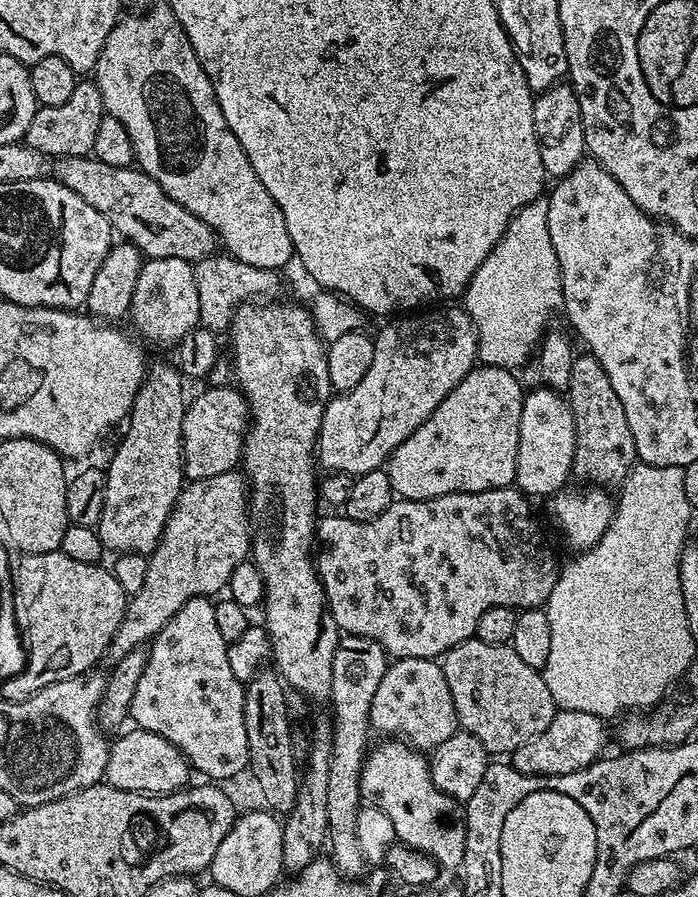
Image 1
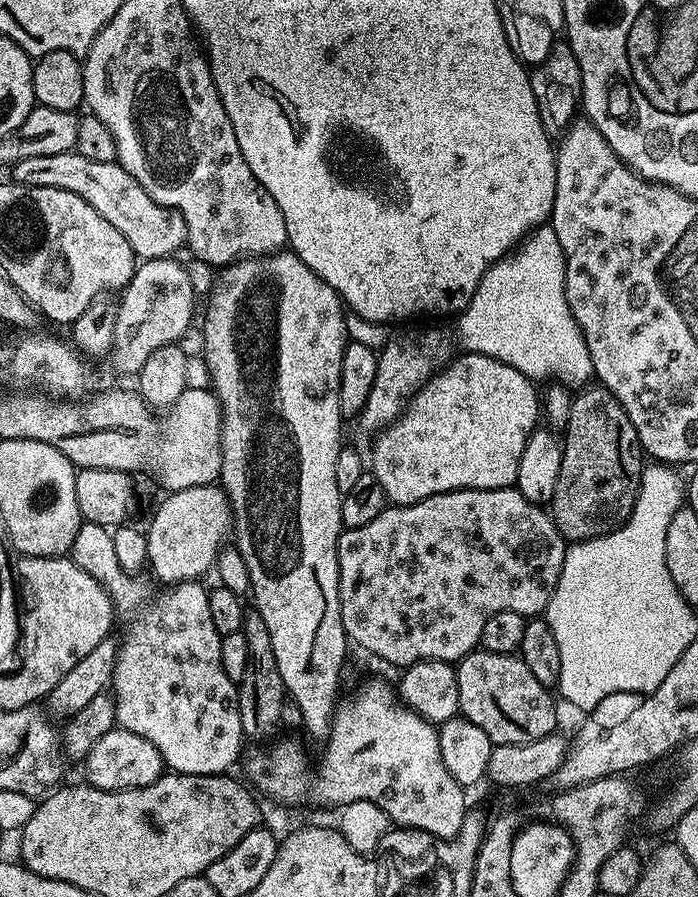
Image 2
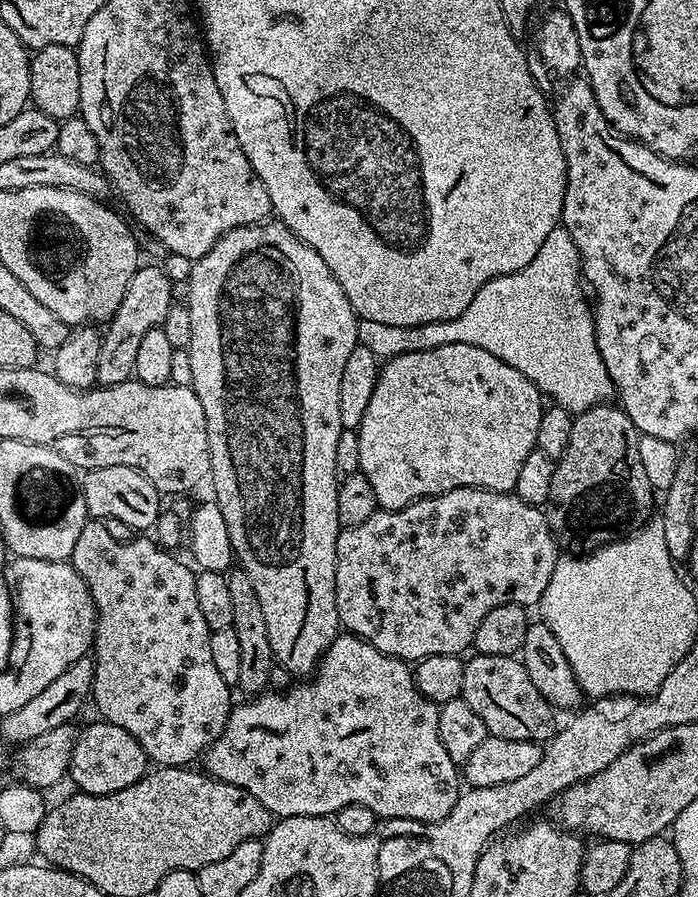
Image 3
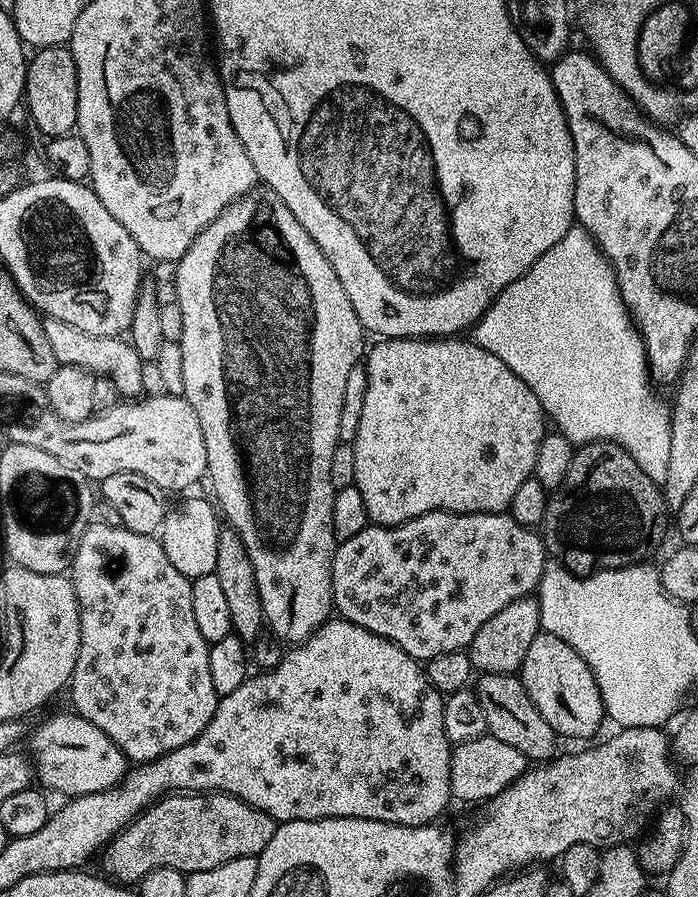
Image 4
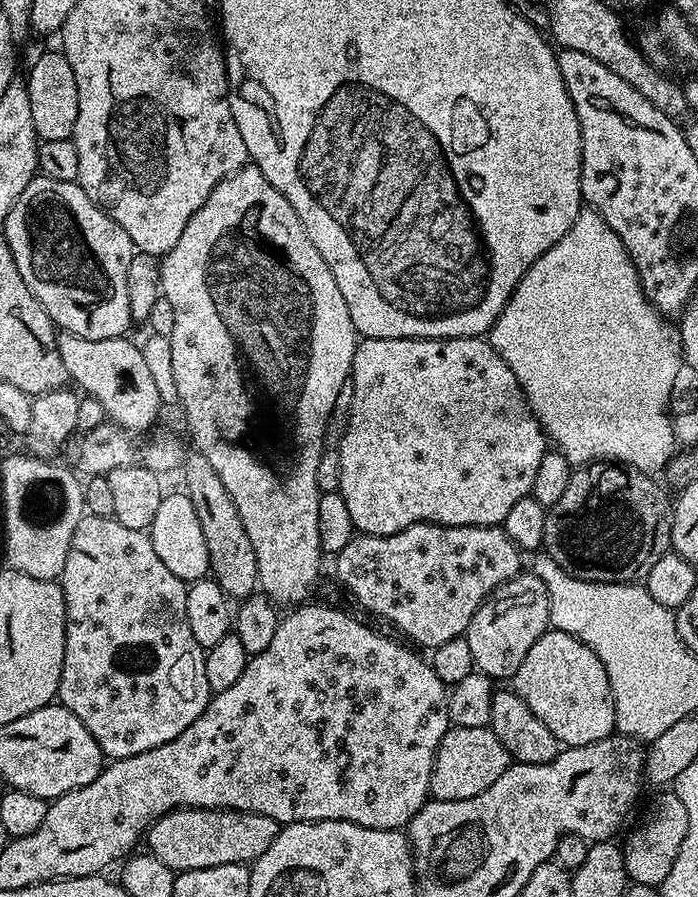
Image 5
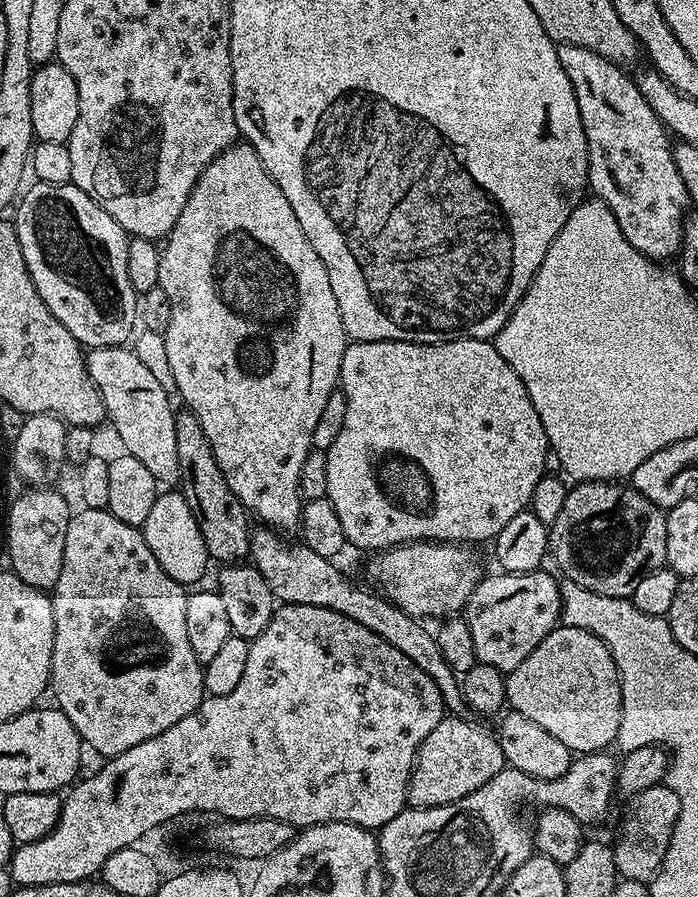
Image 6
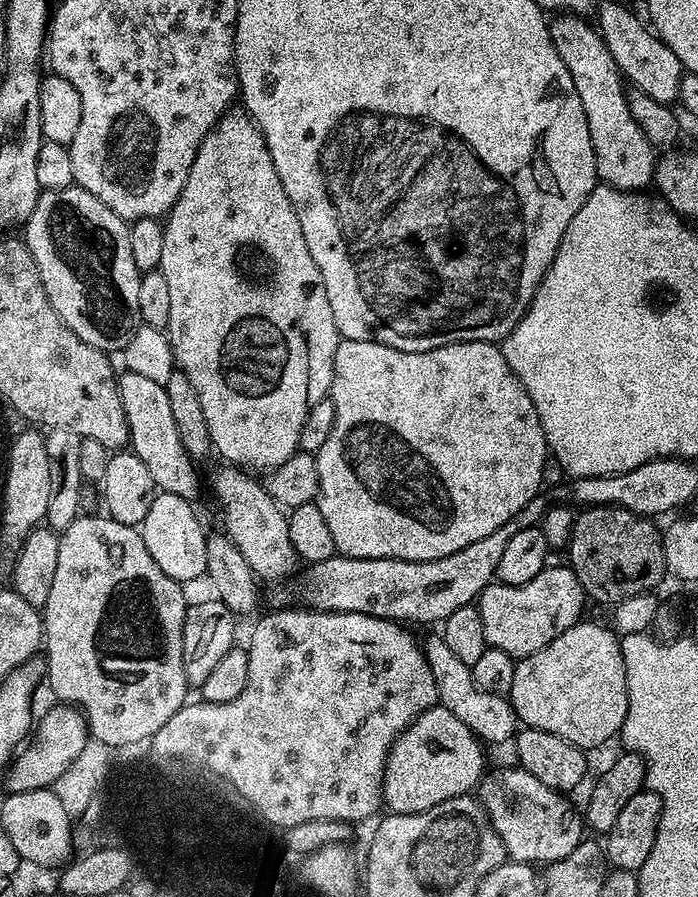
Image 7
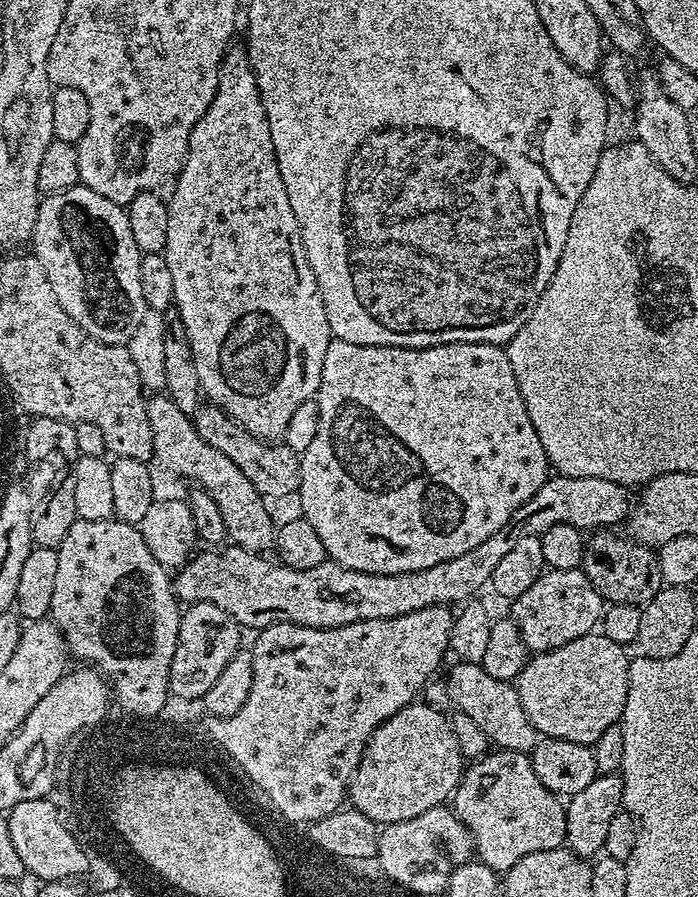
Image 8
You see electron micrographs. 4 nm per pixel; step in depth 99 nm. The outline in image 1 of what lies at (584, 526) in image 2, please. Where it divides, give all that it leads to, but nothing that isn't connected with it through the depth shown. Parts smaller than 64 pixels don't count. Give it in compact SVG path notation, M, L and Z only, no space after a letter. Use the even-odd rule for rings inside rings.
M591 354L577 355L572 361L572 377L566 389L568 408L574 418L576 449L572 463L572 476L588 480L592 486L623 485L624 479L637 459L634 434L630 434L630 422L626 422L626 410L606 378L606 370Z

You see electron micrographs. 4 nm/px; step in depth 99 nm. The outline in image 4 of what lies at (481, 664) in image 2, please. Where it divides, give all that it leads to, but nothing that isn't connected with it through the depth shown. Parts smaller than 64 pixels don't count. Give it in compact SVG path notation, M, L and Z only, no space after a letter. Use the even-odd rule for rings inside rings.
M485 672L479 679L475 681L474 691L478 702L482 702L482 714L486 714L490 735L514 746L514 750L522 750L529 761L547 761L551 757L548 755L556 748L558 737L550 722L538 714L538 706L534 706L530 700L530 694L526 692L526 686L520 681L519 675L511 672Z

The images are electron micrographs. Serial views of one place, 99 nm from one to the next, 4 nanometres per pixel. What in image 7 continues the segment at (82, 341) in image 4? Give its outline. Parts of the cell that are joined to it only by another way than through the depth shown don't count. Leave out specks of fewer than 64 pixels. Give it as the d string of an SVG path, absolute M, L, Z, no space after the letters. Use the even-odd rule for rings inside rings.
M127 370L119 373L118 383L122 410L128 423L131 452L142 458L159 491L178 494L182 498L195 501L200 492L200 476L196 473L197 465L182 446L178 426L174 426L174 414L170 410L170 398L166 398L164 385Z

